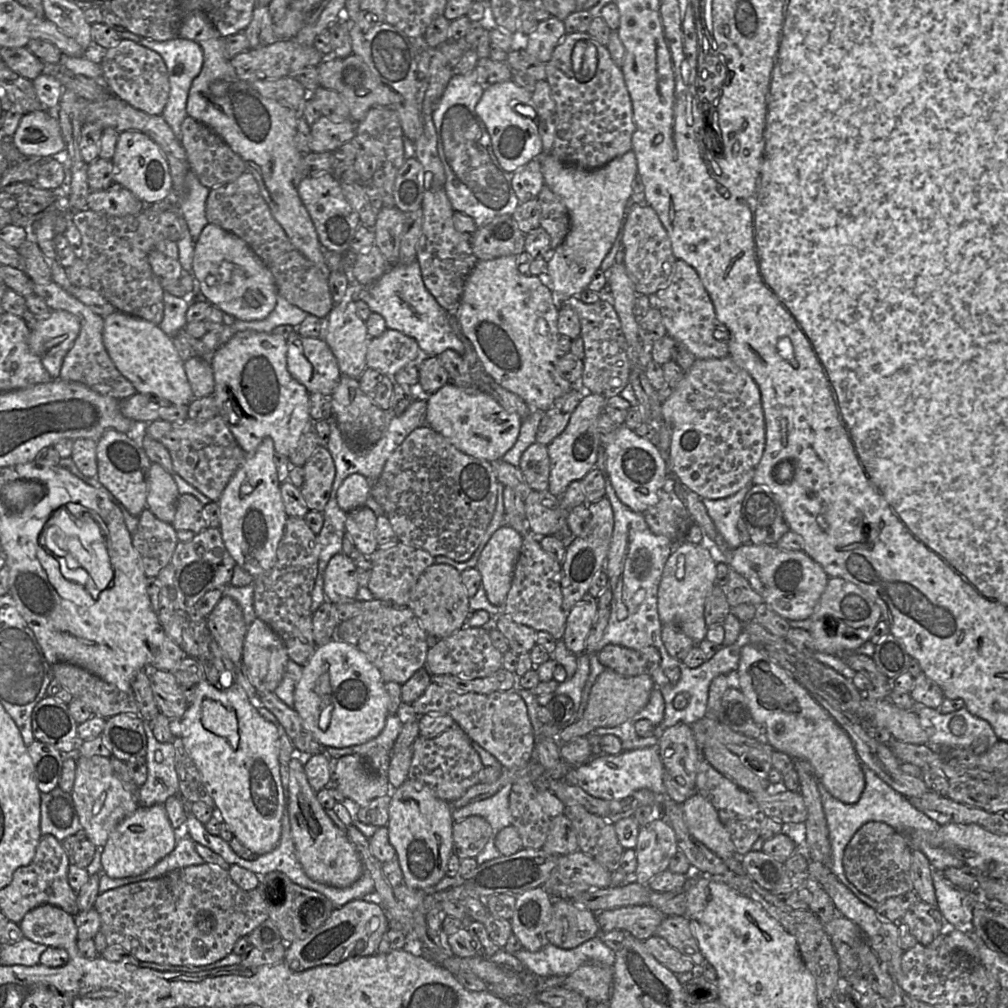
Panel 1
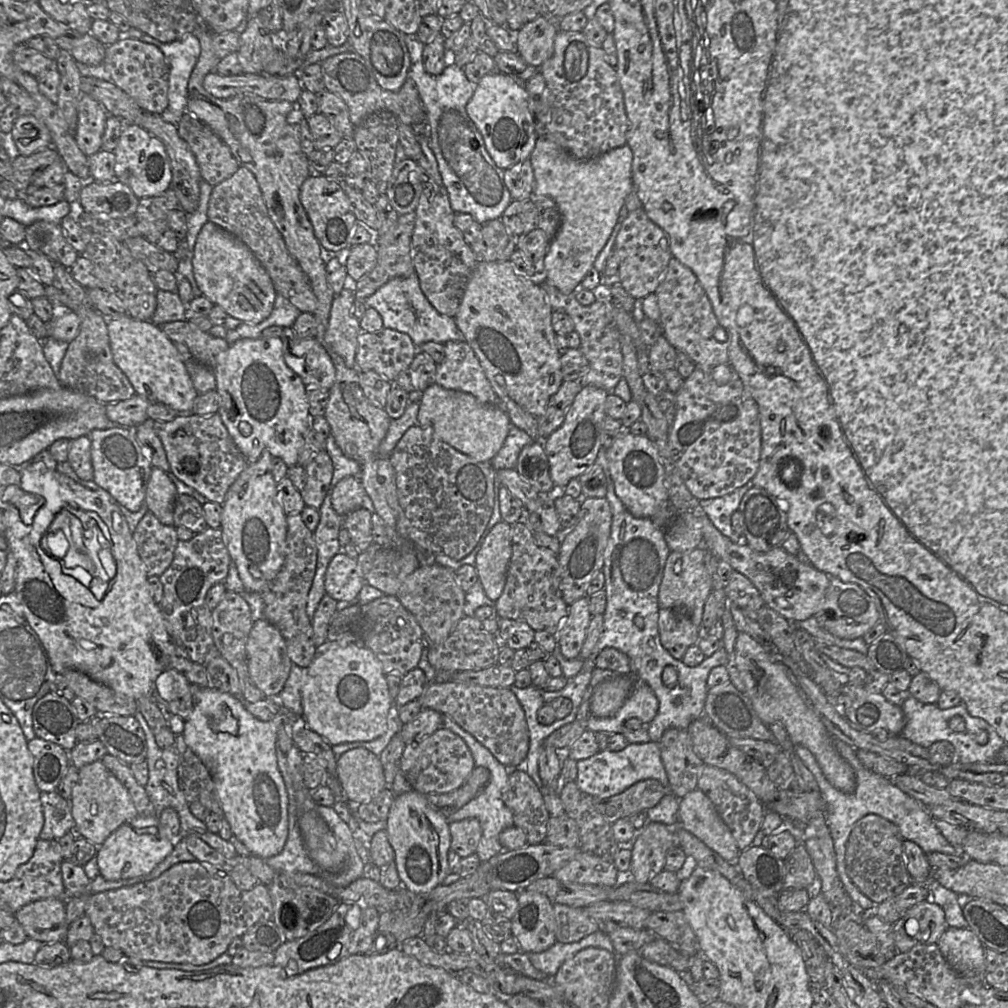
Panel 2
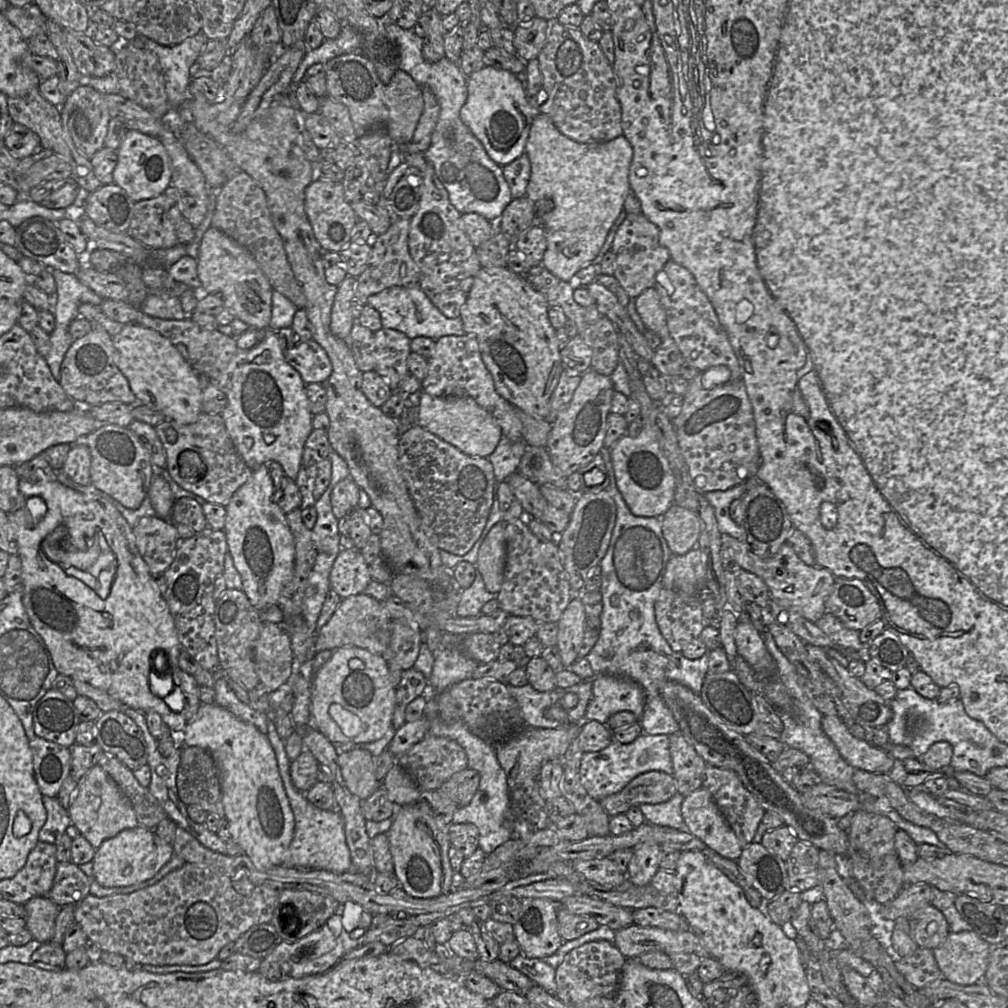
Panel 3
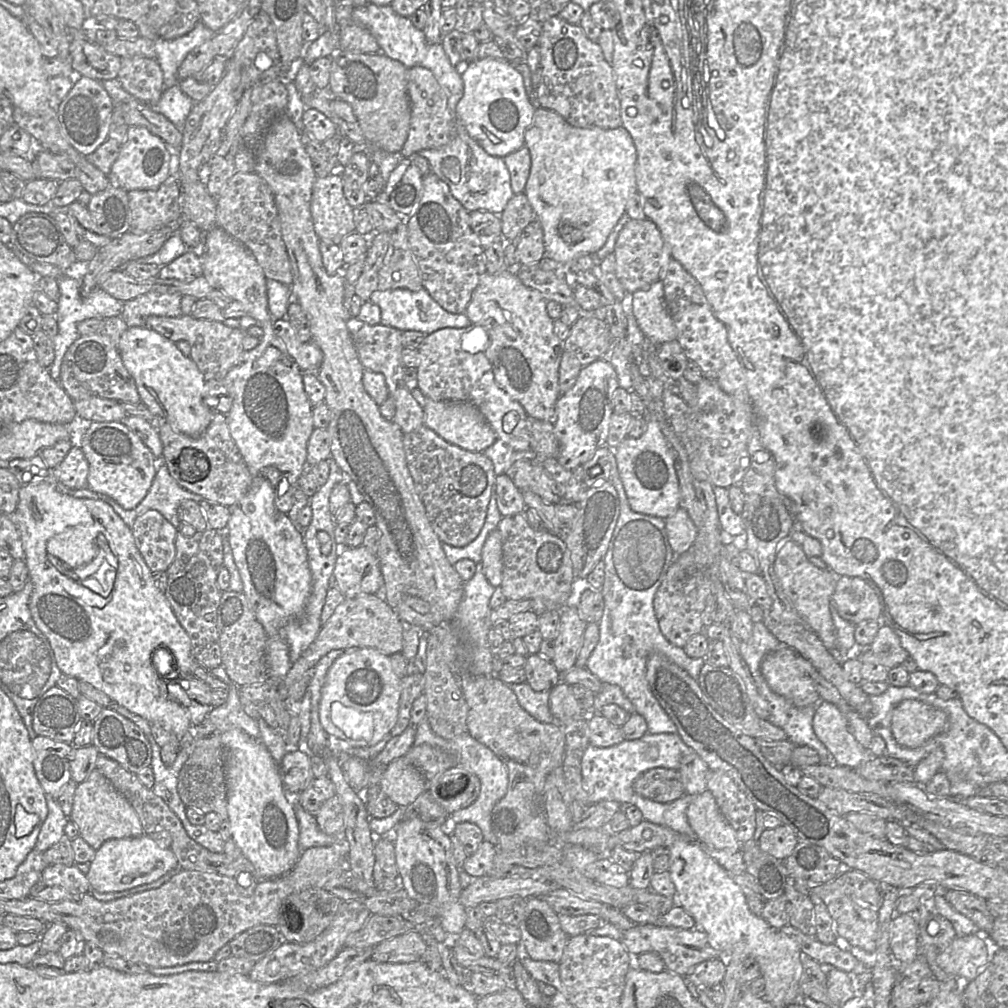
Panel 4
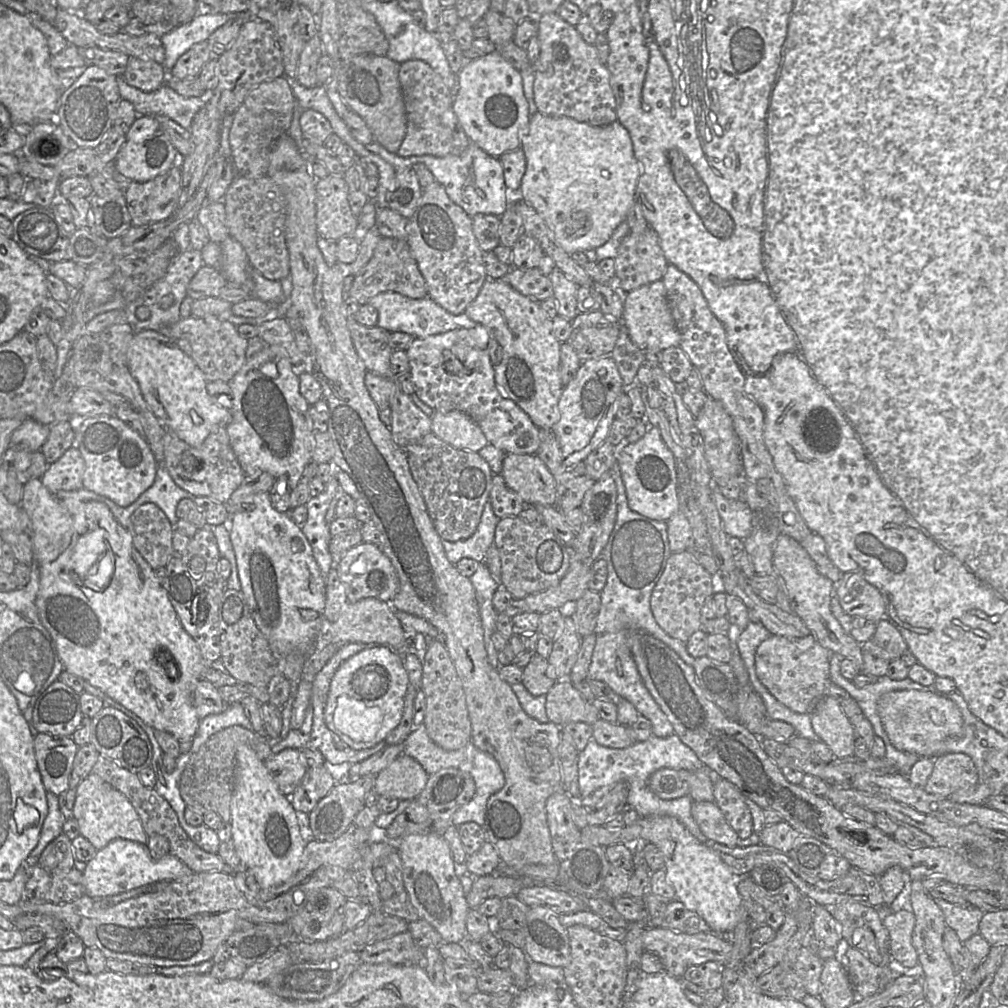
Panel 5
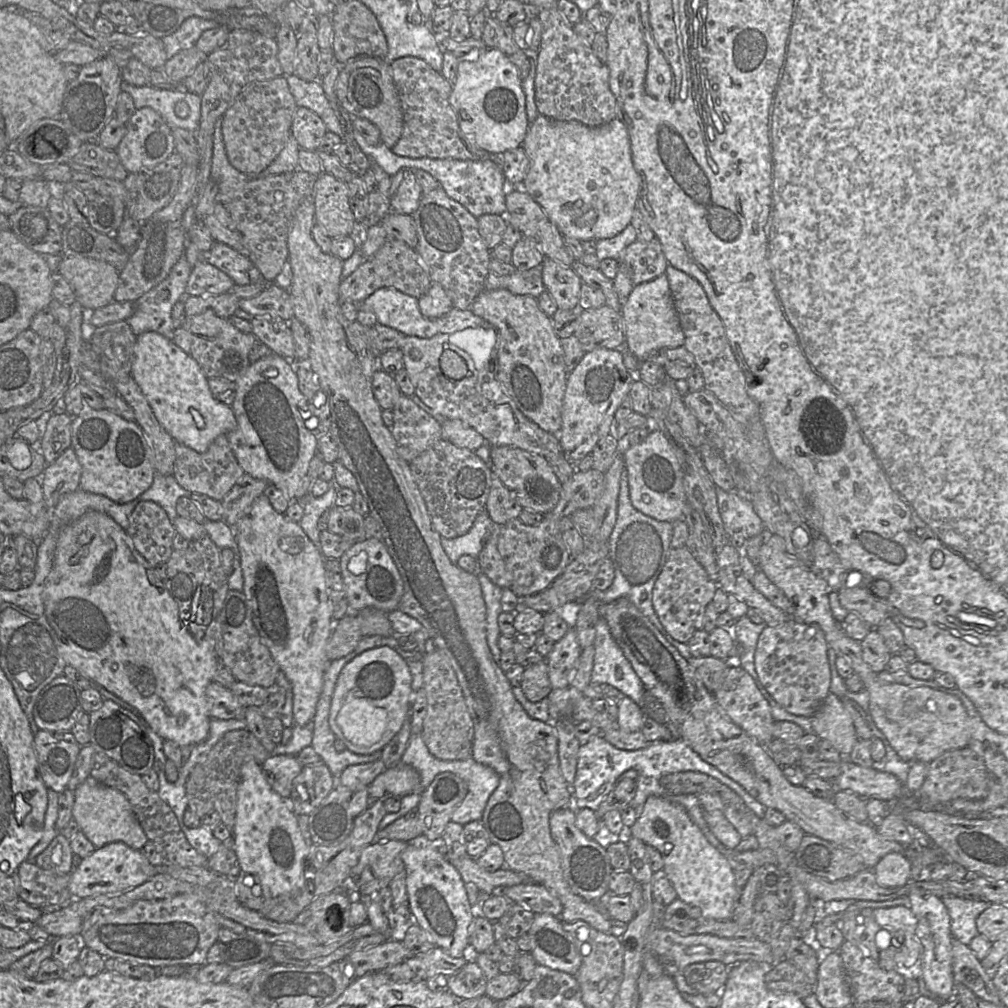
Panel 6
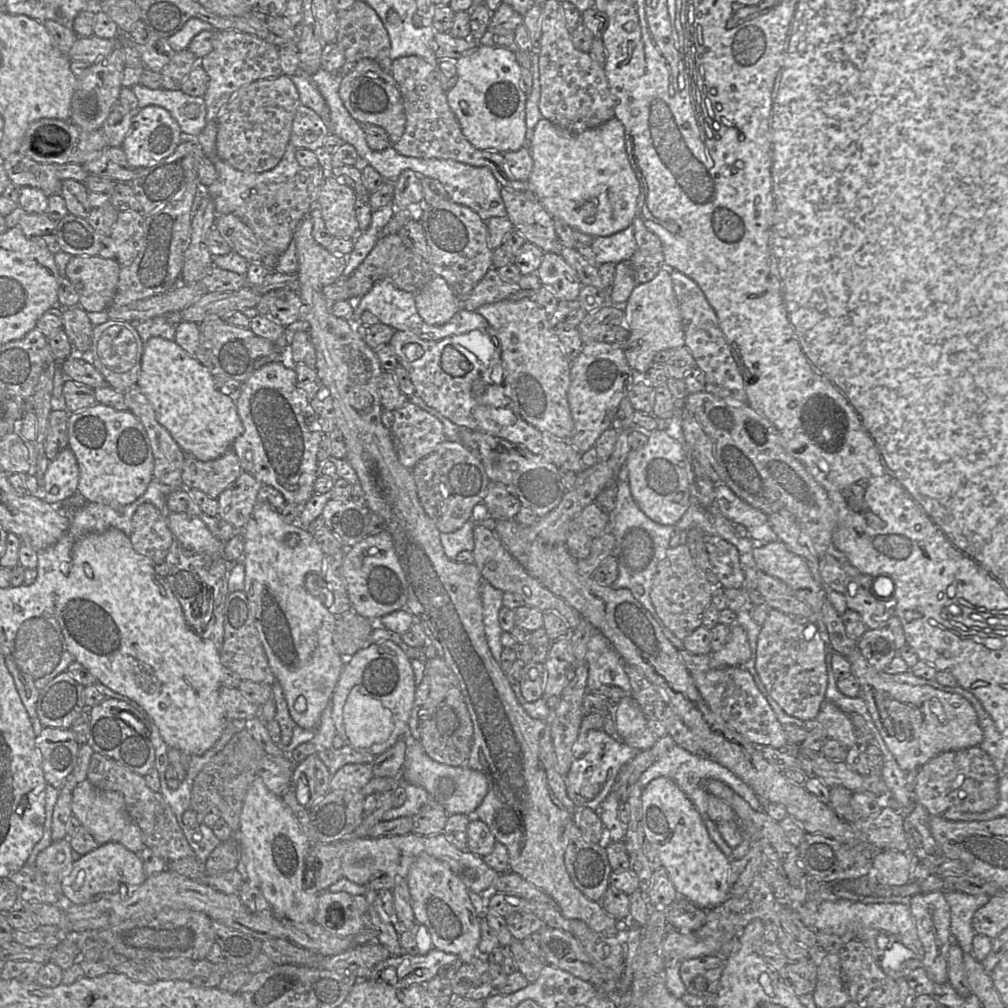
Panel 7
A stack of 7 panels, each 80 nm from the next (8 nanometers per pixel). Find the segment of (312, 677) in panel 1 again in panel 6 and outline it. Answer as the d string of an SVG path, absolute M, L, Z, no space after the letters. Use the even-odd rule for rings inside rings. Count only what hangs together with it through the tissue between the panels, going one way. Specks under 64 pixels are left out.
M389 646L360 653L343 667L338 676L329 713L332 732L353 753L381 751L409 716L413 696L411 683L406 660Z

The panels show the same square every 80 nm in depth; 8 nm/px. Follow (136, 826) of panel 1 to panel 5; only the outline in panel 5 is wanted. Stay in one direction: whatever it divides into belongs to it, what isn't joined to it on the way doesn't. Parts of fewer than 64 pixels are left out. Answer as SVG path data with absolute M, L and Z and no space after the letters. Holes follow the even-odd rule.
M117 838L104 848L97 850L95 856L86 863L83 871L84 894L91 898L103 898L118 895L142 886L153 885L161 881L172 881L191 875L193 871L177 857L166 854L162 858L152 859L146 844Z

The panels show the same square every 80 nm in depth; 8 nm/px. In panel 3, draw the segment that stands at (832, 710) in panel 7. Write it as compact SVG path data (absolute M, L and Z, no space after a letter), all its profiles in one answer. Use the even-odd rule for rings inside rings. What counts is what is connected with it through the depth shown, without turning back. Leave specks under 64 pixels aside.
M824 715L821 727L841 757L855 769L887 774L894 760L882 749L854 737L847 725L836 715Z

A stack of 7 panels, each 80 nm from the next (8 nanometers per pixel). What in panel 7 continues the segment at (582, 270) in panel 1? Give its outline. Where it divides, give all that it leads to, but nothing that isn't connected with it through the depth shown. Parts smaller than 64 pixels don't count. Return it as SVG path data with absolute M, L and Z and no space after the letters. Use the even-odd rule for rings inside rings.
M616 116L597 127L582 132L567 131L542 117L534 128L532 138L528 143L528 147L533 159L533 168L527 180L530 192L534 194L541 205L553 218L559 218L565 221L573 229L578 229L594 237L609 236L622 231L633 224L633 220L638 215L638 198L640 195L640 185L626 152L624 126Z

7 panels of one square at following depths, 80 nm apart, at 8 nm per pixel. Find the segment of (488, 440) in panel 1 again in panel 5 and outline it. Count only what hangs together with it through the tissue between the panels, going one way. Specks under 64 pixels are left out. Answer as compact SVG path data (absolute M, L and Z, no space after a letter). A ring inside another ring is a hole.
M435 411L431 431L442 441L460 450L478 452L488 444L480 427L461 411Z

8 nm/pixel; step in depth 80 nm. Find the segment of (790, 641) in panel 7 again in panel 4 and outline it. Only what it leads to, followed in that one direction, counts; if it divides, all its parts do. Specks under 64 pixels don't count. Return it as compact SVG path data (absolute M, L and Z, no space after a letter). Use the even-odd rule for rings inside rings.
M788 646L766 655L761 664L761 673L770 689L796 707L823 701L814 685L815 671L807 659Z

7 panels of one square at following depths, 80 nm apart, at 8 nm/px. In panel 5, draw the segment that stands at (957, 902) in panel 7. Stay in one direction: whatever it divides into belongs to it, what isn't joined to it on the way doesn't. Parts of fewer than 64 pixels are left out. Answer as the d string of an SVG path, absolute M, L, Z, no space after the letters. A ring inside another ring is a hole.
M943 899L934 900L944 914L946 925L956 932L962 943L979 933L982 910L969 904L960 906Z

